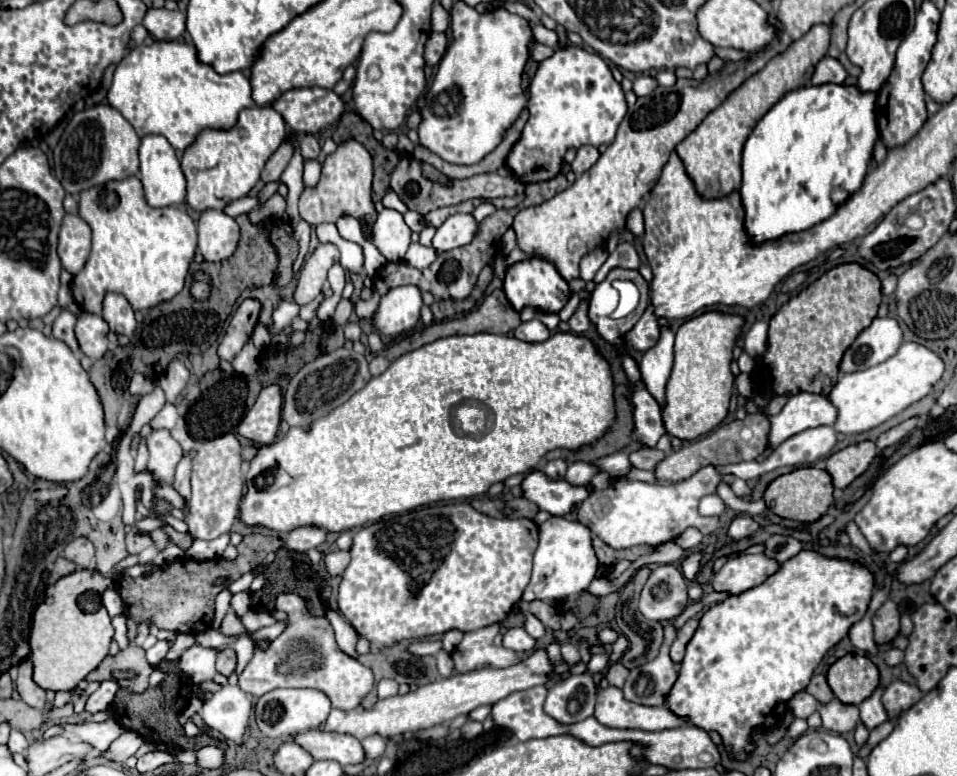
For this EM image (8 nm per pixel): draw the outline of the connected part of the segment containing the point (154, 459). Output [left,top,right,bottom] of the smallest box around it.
[147,429,183,487]

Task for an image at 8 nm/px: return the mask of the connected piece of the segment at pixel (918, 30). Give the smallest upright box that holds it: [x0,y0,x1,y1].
[877,1,941,149]

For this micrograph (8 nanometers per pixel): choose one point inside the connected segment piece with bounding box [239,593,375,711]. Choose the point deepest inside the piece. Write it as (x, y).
(305, 655)

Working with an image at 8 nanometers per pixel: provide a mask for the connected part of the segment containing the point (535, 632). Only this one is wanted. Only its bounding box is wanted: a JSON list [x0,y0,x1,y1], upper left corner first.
[519,611,545,639]

